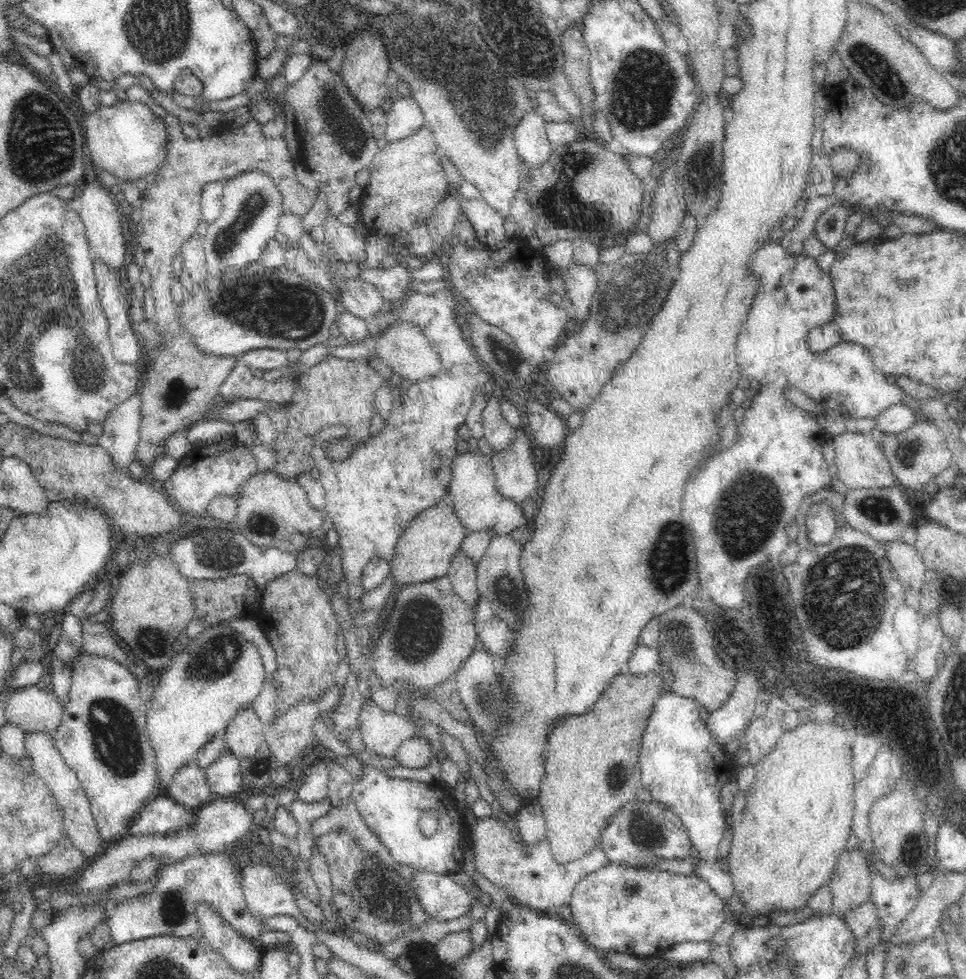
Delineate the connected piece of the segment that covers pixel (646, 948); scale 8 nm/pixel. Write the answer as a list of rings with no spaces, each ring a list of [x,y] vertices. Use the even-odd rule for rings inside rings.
[[[611,863],[584,876],[576,884],[569,907],[574,917],[572,924],[584,941],[597,952],[616,952],[644,959],[659,956],[674,944],[711,942],[722,924],[729,921],[730,911],[724,910],[724,905],[725,902],[712,891],[710,885],[696,874],[682,876],[655,868],[638,869]]]

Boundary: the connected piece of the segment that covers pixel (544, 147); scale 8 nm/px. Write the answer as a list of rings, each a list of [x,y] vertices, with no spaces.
[[[534,106],[520,118],[520,122],[514,128],[515,149],[522,160],[521,164],[529,168],[540,168],[540,164],[546,164],[553,146],[548,141],[545,120],[535,113]]]

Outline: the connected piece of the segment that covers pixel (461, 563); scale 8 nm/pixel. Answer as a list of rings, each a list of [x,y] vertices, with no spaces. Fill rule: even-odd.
[[[458,550],[450,562],[447,575],[451,581],[453,591],[469,606],[474,609],[481,596],[477,588],[476,565],[468,558],[463,550]]]

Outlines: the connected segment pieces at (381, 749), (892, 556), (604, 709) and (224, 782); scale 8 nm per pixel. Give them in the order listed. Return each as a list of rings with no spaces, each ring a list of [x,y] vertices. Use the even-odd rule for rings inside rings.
[[[372,699],[362,705],[358,719],[358,730],[367,750],[380,757],[394,758],[400,744],[421,734],[408,717],[384,711]]]
[[[879,542],[886,549],[886,554],[895,574],[904,586],[910,586],[918,592],[926,582],[927,568],[914,545],[906,542]]]
[[[623,671],[611,680],[588,712],[558,720],[552,728],[548,736],[548,762],[537,799],[558,864],[568,864],[594,850],[612,815],[628,801],[637,800],[640,776],[614,774],[640,774],[640,768],[636,768],[640,740],[654,702],[667,690],[663,684],[658,673],[630,675]]]
[[[229,750],[205,770],[206,781],[214,798],[226,799],[230,794],[242,790],[240,760]]]

